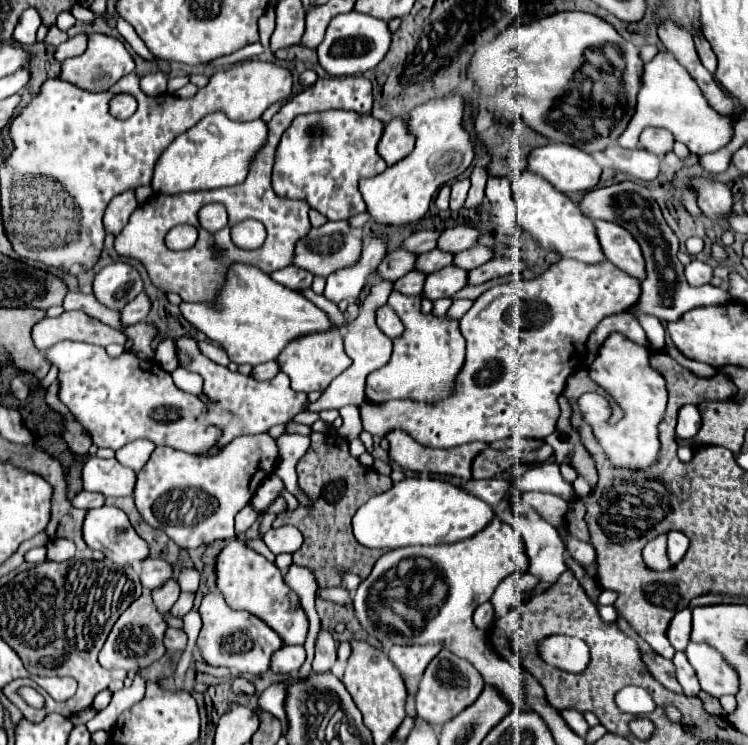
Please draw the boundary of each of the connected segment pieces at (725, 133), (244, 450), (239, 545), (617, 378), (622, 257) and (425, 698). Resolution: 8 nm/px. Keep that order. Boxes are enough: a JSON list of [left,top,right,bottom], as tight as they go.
[[618,50,732,154],[134,434,278,550],[216,540,308,644],[590,334,668,468],[594,220,646,282],[416,650,484,724]]

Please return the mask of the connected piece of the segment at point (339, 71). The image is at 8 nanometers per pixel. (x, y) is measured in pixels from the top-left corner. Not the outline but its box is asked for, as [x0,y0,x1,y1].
[318,12,392,76]

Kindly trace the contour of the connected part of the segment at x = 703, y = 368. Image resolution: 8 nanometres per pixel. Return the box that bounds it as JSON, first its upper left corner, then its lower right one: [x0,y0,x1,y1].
[666,346,713,377]

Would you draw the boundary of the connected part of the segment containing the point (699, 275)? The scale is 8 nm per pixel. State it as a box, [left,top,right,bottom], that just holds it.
[684,260,712,286]

